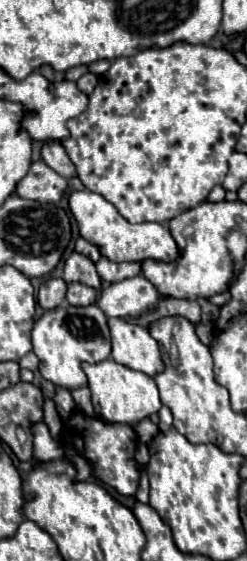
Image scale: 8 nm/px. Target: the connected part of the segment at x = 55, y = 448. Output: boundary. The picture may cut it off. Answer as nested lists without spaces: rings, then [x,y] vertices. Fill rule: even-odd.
[[[44,421],[34,423],[32,431],[34,431],[34,457],[36,457],[36,461],[52,461],[52,459],[64,457],[62,445],[50,437],[48,425]]]

